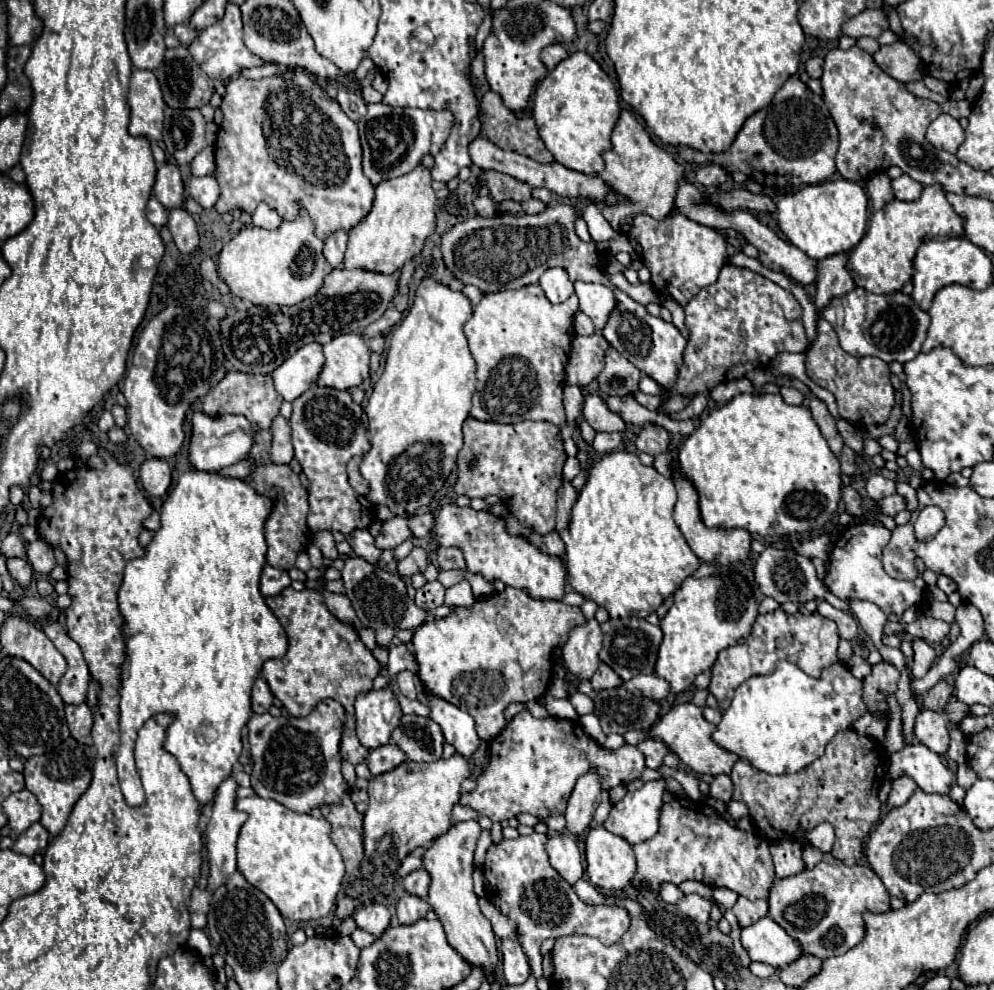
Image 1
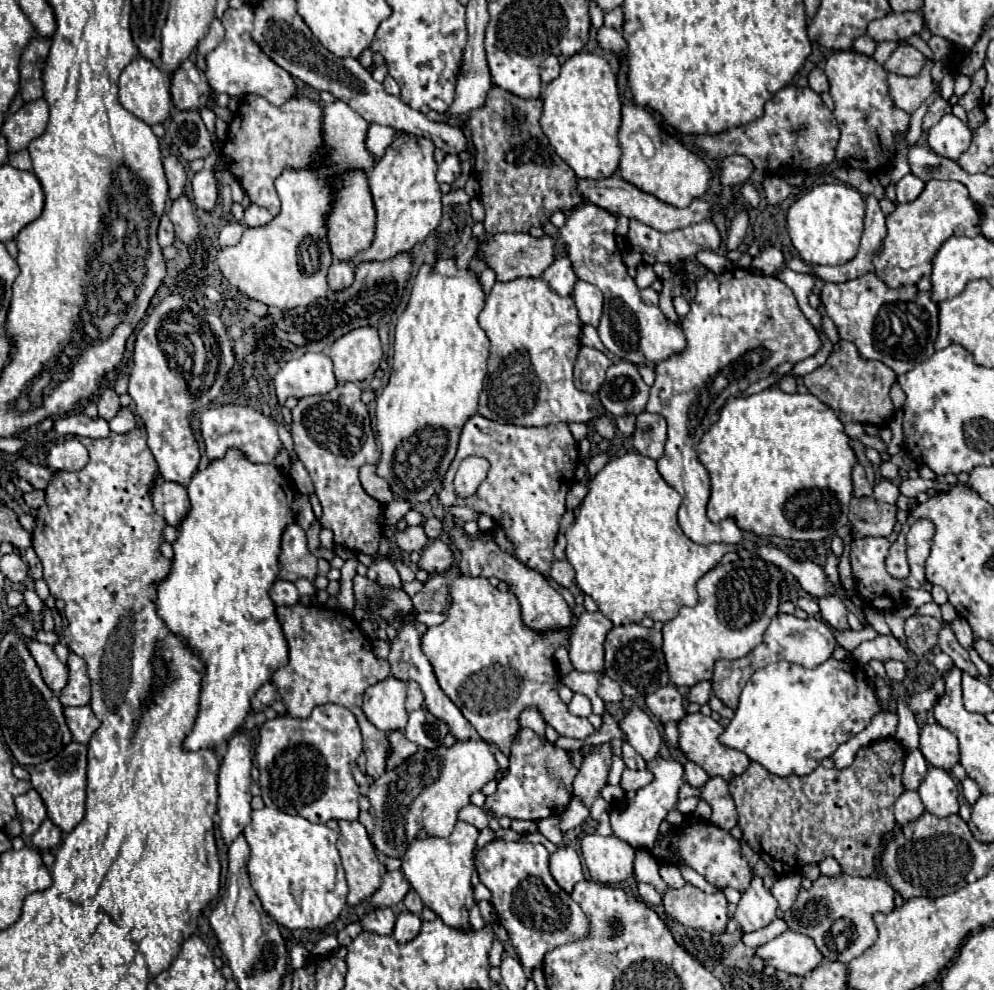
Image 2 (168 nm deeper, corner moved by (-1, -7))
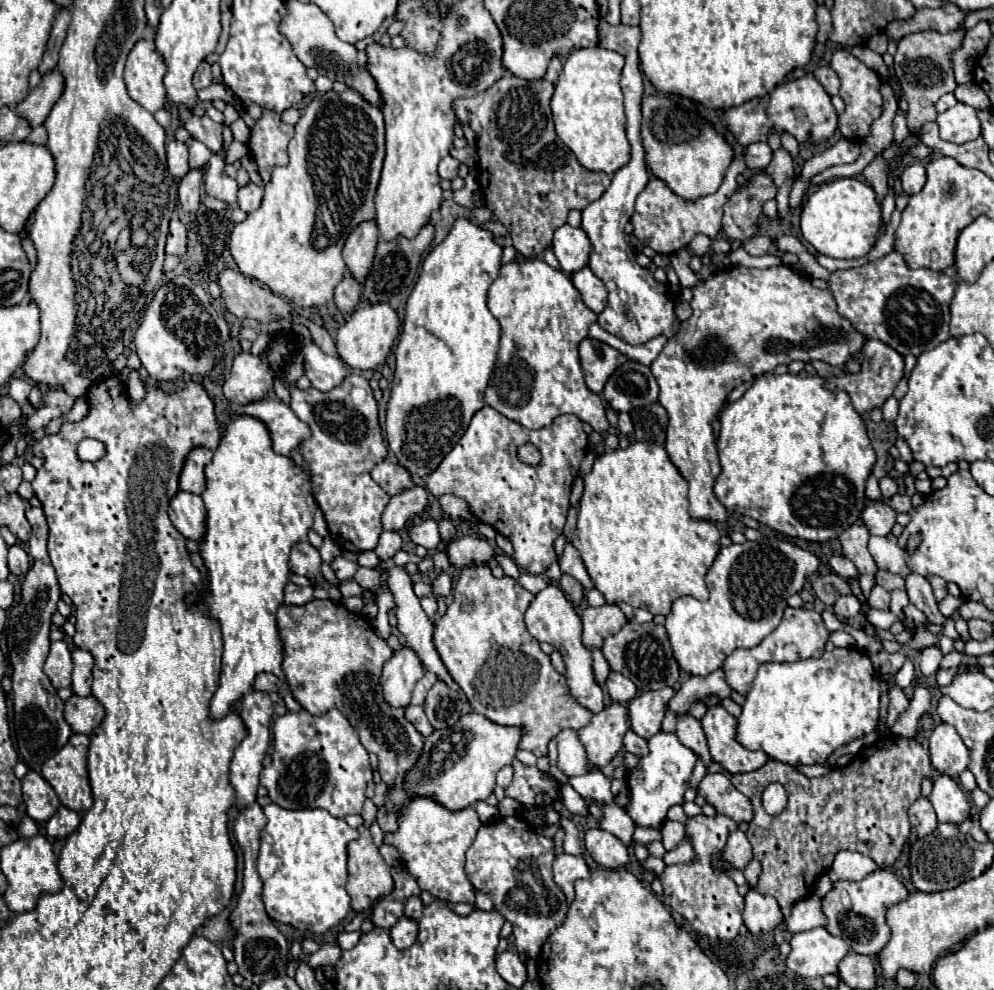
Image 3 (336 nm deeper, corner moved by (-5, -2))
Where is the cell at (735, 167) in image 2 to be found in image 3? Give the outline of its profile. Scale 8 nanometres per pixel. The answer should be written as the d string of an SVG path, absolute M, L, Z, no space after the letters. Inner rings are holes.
M760 141L760 143L752 143L746 147L746 163L752 171L768 167L770 161L772 161L772 149L768 143Z

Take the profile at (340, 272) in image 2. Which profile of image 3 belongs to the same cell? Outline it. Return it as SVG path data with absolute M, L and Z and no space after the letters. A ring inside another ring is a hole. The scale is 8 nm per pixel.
M346 273L342 283L338 283L334 291L334 303L338 311L352 313L360 303L360 295L362 295L362 285L350 273Z

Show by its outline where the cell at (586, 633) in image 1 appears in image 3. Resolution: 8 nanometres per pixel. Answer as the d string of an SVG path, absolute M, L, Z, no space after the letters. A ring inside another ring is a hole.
M602 605L602 607L586 607L582 613L582 643L592 649L592 647L602 647L602 641L608 635L614 635L620 631L622 625L626 625L626 617L620 611L618 605Z

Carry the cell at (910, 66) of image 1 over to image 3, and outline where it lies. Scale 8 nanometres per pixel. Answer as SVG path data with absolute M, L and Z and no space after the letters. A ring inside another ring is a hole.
M956 29L952 33L938 33L938 31L918 31L904 35L898 41L898 53L894 55L894 71L896 77L902 83L904 99L908 103L908 127L910 133L918 133L922 125L936 119L936 101L946 95L954 93L956 81L954 81L954 63L952 53L962 45L964 29Z

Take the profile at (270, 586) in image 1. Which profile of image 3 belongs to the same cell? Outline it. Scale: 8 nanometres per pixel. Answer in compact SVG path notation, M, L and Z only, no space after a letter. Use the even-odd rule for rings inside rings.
M288 583L286 589L284 589L284 603L286 605L304 605L304 603L308 603L308 601L314 599L312 593L314 593L312 585L298 587L294 583Z

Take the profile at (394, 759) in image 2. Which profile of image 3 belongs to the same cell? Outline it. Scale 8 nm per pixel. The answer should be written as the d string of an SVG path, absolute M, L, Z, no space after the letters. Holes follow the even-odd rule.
M408 705L408 707L406 707L406 717L416 725L416 729L418 729L424 737L428 737L428 735L434 731L434 727L428 723L428 717L424 715L424 707L422 707L422 705Z

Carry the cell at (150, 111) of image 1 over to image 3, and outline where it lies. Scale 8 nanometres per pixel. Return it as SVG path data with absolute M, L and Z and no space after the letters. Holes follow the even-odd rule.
M152 37L140 39L126 59L124 81L130 97L148 111L164 107L166 103L166 89L162 85L164 75L166 63L158 55L154 39Z

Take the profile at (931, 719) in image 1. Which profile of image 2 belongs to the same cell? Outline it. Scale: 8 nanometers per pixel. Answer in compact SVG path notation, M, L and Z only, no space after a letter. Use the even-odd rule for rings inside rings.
M938 722L926 724L920 732L920 752L932 766L950 770L958 762L958 740Z

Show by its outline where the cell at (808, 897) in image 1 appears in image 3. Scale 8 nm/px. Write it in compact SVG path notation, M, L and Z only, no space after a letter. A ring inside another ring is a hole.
M878 869L864 877L862 881L836 881L834 889L822 899L824 915L828 917L826 929L832 935L838 935L842 939L850 941L850 951L862 953L862 955L878 955L882 947L890 939L890 927L886 925L886 909L890 905L896 905L898 901L904 901L908 897L906 885L886 869Z

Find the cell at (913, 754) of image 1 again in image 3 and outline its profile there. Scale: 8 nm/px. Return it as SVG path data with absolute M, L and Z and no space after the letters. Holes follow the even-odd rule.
M940 775L934 781L930 803L932 803L940 823L960 825L964 819L970 817L970 801L966 799L966 795L958 787L958 783L948 775Z

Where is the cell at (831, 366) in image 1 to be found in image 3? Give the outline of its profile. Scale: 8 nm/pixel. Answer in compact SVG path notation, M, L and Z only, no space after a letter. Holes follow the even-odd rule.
M870 339L864 345L862 351L862 371L858 375L844 375L844 377L826 377L828 387L830 389L842 389L852 397L854 409L858 413L866 413L872 411L874 407L882 407L882 403L892 395L894 387L898 385L898 381L904 377L904 357L896 351L892 351L892 347L888 347L886 343L880 343L878 339Z

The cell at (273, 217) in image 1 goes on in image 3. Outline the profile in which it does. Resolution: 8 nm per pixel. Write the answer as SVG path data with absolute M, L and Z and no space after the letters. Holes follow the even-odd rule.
M248 183L248 185L240 187L238 189L238 205L240 205L240 209L246 211L246 213L256 211L260 207L260 203L262 203L262 193L264 193L264 189L254 185L254 183Z

